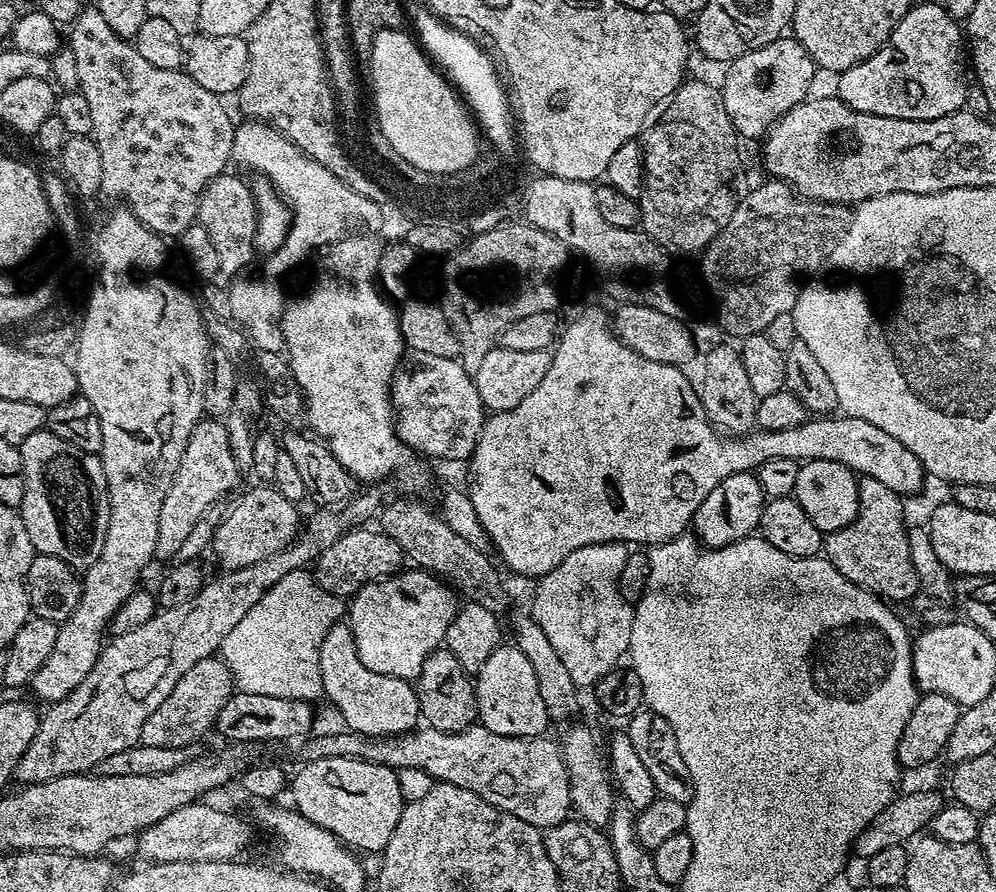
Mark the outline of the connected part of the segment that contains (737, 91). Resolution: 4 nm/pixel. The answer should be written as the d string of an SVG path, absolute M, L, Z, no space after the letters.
M785 34L779 40L770 42L758 50L750 50L739 56L737 60L727 65L728 73L722 83L722 95L726 114L730 114L730 122L734 126L737 137L759 141L776 121L781 120L794 106L809 99L812 88L812 79L818 75L816 63L810 54L791 35Z

